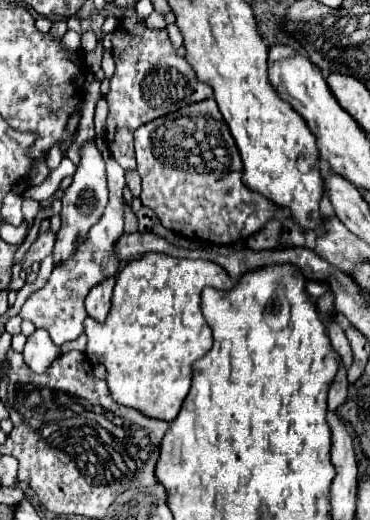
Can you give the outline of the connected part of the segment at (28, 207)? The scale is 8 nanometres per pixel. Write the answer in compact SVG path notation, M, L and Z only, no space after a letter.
M26 198L26 200L22 202L22 212L24 212L24 220L26 220L28 226L32 228L32 226L34 226L34 218L36 218L36 214L38 214L38 202Z

